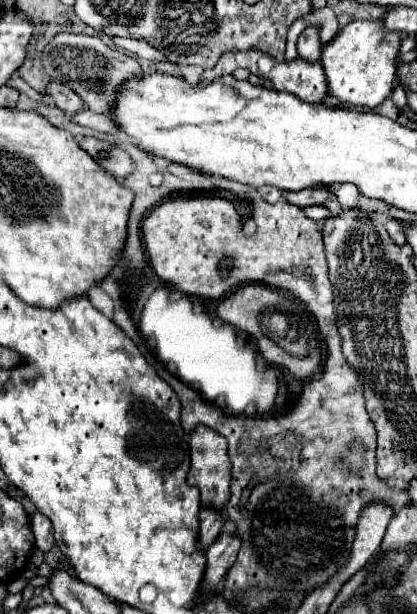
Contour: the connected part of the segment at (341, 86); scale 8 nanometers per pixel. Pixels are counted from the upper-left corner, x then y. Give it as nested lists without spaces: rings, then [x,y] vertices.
[[[356,19],[346,25],[334,41],[322,49],[322,65],[328,77],[330,95],[338,97],[344,107],[376,107],[392,93],[392,81],[396,75],[396,57],[400,51],[400,33],[384,29],[382,19]]]

